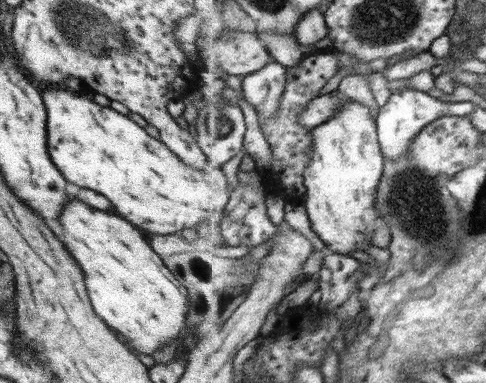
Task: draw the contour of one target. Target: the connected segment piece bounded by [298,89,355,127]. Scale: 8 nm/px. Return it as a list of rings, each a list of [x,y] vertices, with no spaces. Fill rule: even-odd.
[[[338,89],[331,93],[321,95],[317,98],[314,98],[314,100],[308,104],[308,109],[304,110],[300,114],[300,119],[298,120],[298,122],[300,122],[300,124],[302,124],[303,126],[319,126],[320,124],[323,124],[326,120],[329,120],[331,116],[333,116],[337,111],[339,111],[340,108],[349,101],[355,100],[352,100],[352,98],[348,97],[346,94],[343,94]]]

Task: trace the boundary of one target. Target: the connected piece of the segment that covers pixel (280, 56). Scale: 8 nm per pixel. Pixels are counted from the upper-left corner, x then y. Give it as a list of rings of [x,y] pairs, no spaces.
[[[267,31],[259,33],[260,39],[266,44],[273,60],[286,67],[300,65],[307,57],[307,51],[298,41],[296,35],[279,34]]]

